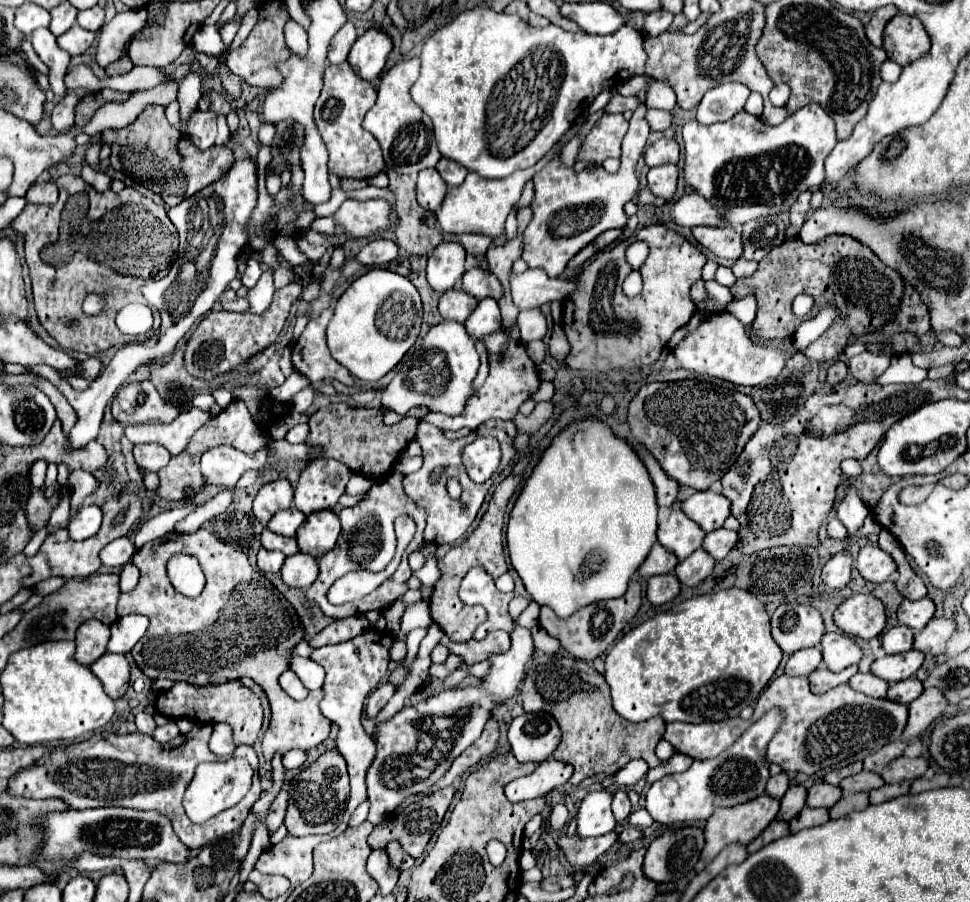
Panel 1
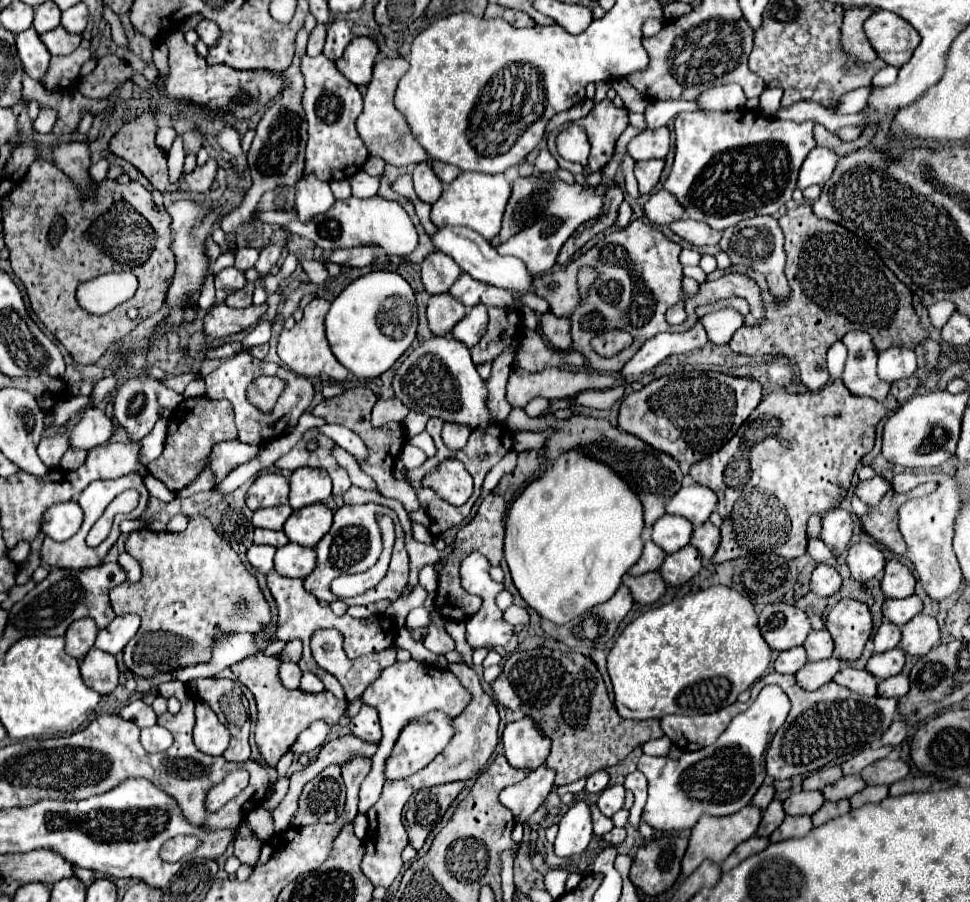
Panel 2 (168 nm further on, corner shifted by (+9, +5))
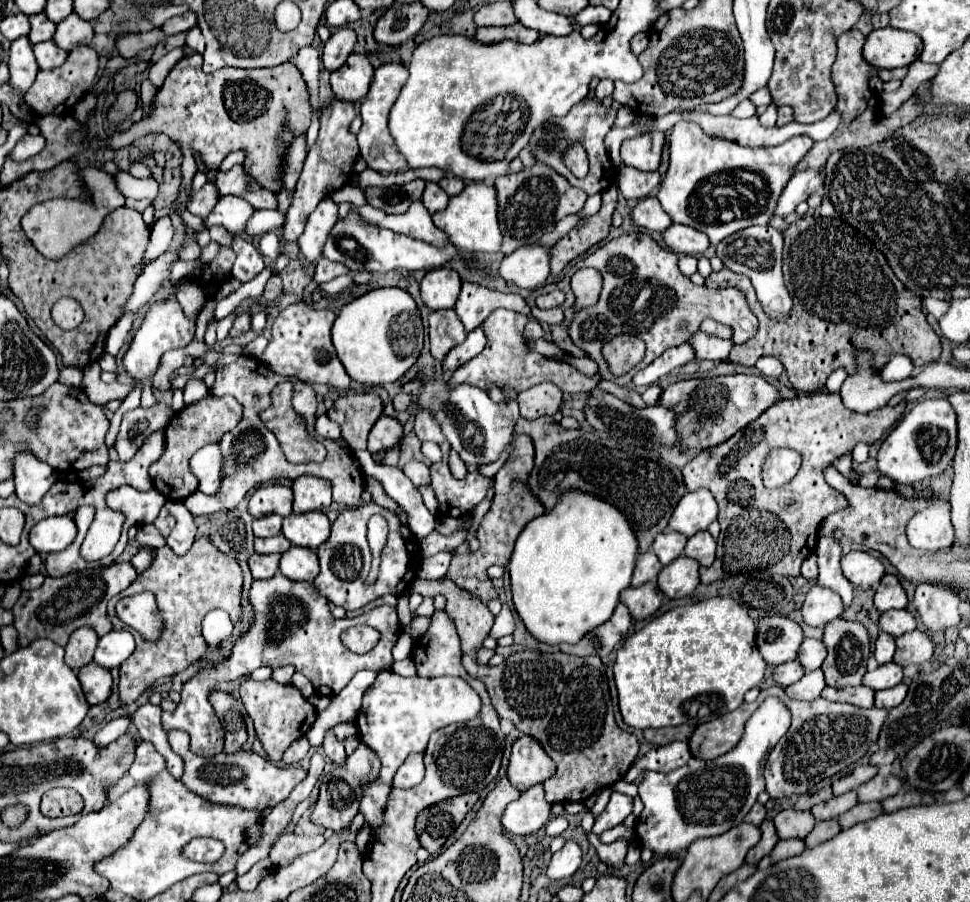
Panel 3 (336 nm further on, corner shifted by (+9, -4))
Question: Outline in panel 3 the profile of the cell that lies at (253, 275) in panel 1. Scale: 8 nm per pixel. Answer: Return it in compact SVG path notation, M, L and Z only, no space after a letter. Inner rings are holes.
M237 235L233 237L233 243L231 243L231 249L237 253L237 259L235 259L235 265L233 265L233 271L231 275L241 281L241 283L247 283L251 279L255 279L261 271L263 271L263 257L261 253L251 245L251 241L247 241L245 237Z

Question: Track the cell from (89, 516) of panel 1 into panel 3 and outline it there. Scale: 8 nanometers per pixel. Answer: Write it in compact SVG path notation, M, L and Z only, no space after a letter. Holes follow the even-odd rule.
M49 517L39 521L31 529L29 543L35 547L37 553L63 551L67 545L73 543L75 535L77 527L71 517Z

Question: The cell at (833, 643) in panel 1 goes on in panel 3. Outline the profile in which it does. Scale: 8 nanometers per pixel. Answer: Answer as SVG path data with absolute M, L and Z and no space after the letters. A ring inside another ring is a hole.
M803 639L801 647L799 647L799 661L801 665L811 671L811 669L819 669L823 659L827 657L827 649L823 645L823 641L819 639Z

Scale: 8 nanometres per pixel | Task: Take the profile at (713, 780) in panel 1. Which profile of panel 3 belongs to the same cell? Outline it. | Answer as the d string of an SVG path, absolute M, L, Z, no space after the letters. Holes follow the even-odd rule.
M767 697L745 725L741 743L737 743L737 747L727 755L713 761L691 757L675 771L645 773L645 779L639 783L639 797L643 799L645 809L635 825L639 845L657 855L671 855L687 849L697 839L717 837L739 825L755 805L759 793L765 791L765 757L769 749L785 735L789 723L791 715L783 701L777 697Z

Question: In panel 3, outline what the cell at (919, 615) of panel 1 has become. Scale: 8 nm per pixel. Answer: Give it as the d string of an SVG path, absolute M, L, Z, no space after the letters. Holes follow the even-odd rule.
M893 609L893 611L881 613L879 629L893 635L893 637L899 637L903 633L909 633L909 631L917 629L917 621L907 609Z

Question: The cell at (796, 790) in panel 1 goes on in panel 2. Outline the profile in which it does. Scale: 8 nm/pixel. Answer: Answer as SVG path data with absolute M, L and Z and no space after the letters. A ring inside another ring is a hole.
M773 800L765 810L763 810L763 820L761 820L761 826L757 830L759 836L771 836L771 832L783 822L785 818L785 810L783 810L783 802L781 800Z

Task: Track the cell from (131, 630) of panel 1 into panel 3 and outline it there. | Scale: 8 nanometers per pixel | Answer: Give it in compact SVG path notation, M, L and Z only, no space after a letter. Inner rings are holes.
M113 629L111 633L107 633L105 637L99 639L93 661L105 669L119 667L125 659L131 657L133 647L135 647L135 641L133 641L133 635L129 631Z

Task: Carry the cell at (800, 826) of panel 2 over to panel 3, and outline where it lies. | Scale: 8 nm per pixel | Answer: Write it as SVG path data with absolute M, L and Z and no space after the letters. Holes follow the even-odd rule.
M791 839L779 841L779 843L775 845L775 849L771 851L771 855L765 857L765 859L757 865L757 869L765 869L765 867L769 867L769 865L773 865L773 863L779 863L779 861L783 861L783 859L801 855L803 851L805 851L805 843L799 841L799 839L793 839L793 841L791 841Z

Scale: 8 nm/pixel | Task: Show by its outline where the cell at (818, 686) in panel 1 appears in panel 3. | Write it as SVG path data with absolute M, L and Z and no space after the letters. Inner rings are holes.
M815 669L815 671L805 671L805 675L785 687L785 693L789 699L799 699L799 701L813 701L821 695L821 691L825 689L825 679L823 679L823 671Z

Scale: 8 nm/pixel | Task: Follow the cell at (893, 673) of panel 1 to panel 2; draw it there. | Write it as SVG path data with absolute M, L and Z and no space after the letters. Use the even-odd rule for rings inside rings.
M893 648L883 654L873 654L867 662L867 670L875 674L879 680L901 674L903 666L905 666L905 652L901 648Z

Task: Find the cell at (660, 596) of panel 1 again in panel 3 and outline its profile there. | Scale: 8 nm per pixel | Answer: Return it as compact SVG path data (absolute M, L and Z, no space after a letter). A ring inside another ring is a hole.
M653 581L641 587L627 587L621 593L621 603L629 609L635 621L643 621L651 617L661 607L661 599L663 599L663 593Z

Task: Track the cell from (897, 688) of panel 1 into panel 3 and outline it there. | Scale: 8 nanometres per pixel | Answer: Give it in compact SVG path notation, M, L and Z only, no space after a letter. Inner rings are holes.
M899 683L897 687L891 687L891 689L875 691L875 707L893 709L905 699L905 695L907 695L907 685L905 683Z

